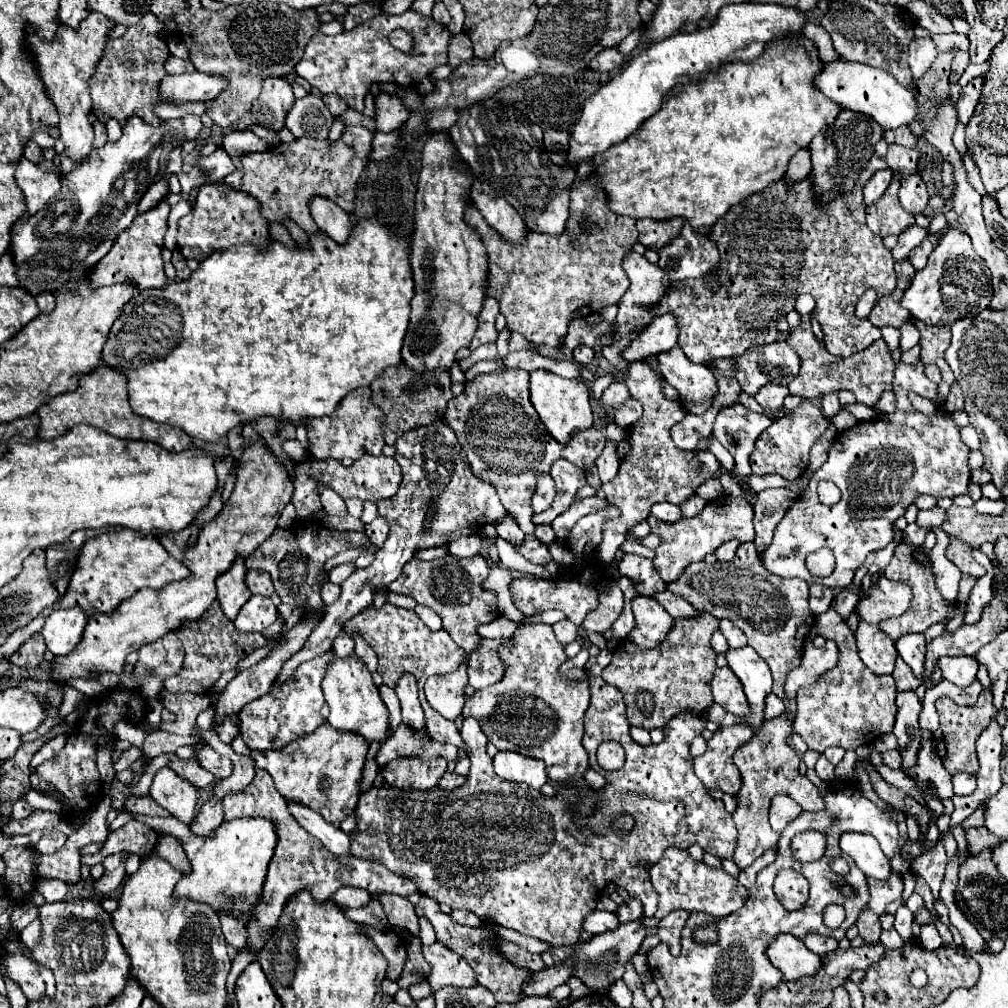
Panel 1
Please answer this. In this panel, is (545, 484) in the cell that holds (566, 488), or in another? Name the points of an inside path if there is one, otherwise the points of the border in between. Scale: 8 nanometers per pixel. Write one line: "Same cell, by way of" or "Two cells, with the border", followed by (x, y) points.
Two cells, with the border (534, 514), (543, 513), (543, 511), (546, 511), (555, 500), (557, 490), (555, 487), (553, 476), (550, 475), (549, 472)

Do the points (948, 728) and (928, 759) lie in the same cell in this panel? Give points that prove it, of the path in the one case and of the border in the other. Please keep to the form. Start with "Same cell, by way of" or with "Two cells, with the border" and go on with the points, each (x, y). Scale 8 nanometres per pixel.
Two cells, with the border (932, 739), (935, 742), (935, 745), (937, 746), (939, 757), (942, 759), (945, 769), (947, 769), (947, 771), (952, 776)

